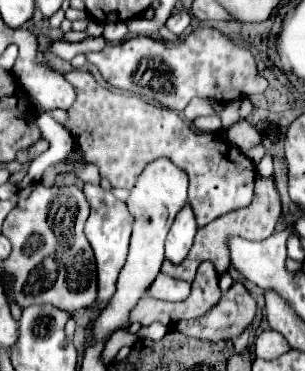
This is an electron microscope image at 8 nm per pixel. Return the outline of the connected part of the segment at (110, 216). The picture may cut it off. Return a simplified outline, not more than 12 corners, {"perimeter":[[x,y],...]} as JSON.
{"perimeter":[[84,184],[86,238],[108,302],[128,254],[134,216],[112,192]]}

